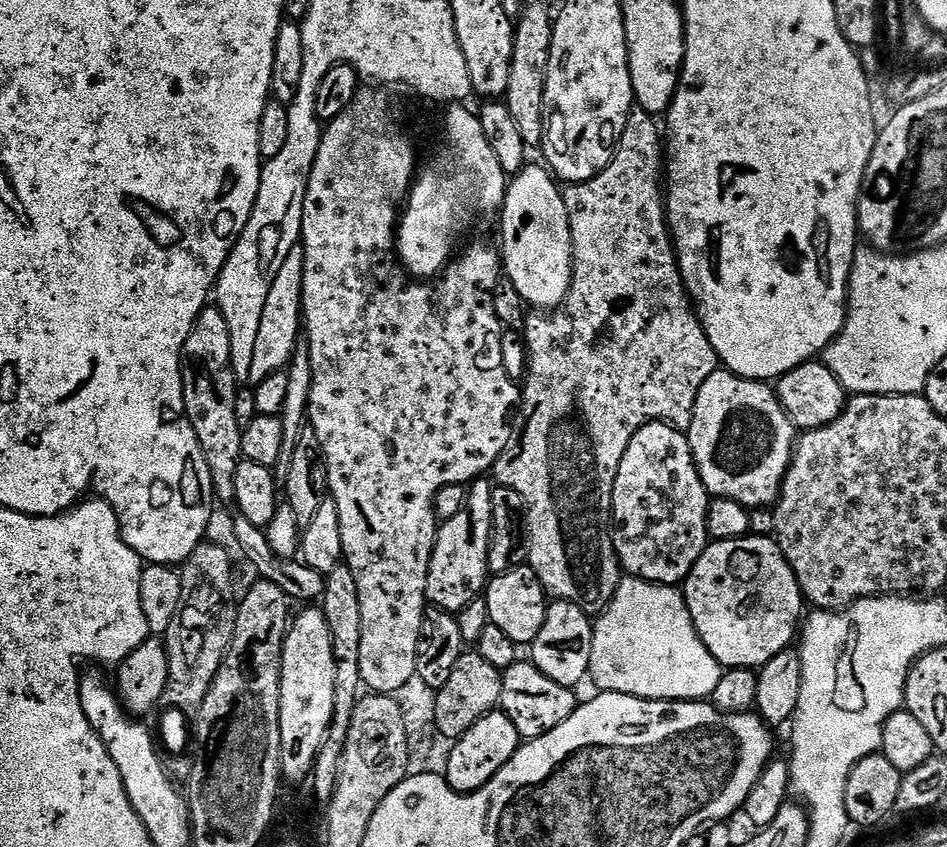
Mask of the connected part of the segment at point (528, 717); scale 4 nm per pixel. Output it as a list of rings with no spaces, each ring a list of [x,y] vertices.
[[[531,662],[525,664],[512,664],[503,669],[500,678],[499,711],[504,712],[514,722],[518,734],[525,740],[535,740],[544,732],[549,732],[558,726],[578,707],[577,693],[566,686],[558,686],[554,678],[546,678],[542,670],[538,670]]]

